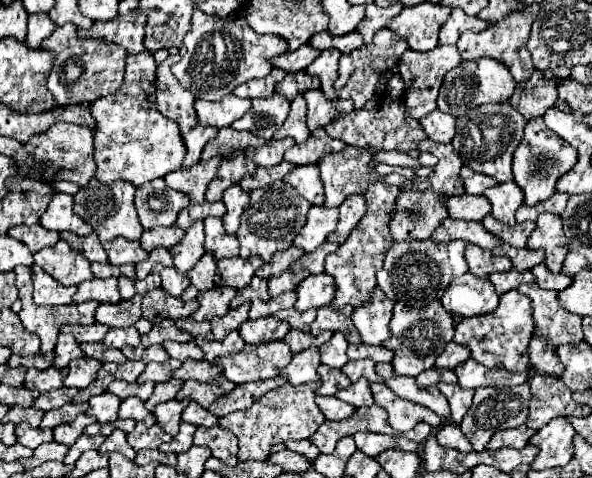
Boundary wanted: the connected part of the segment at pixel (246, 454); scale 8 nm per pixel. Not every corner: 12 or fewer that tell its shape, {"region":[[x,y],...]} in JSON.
{"region":[[284,383],[222,417],[238,461],[308,439],[326,421],[312,385]]}

